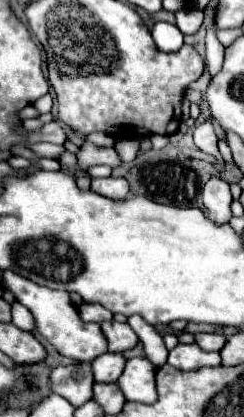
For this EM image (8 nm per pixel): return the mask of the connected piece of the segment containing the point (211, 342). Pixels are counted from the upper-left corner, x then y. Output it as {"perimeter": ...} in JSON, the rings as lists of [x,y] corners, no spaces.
{"perimeter":[[[196,333],[196,343],[204,351],[220,351],[226,343],[226,337],[218,335],[218,333]]]}

